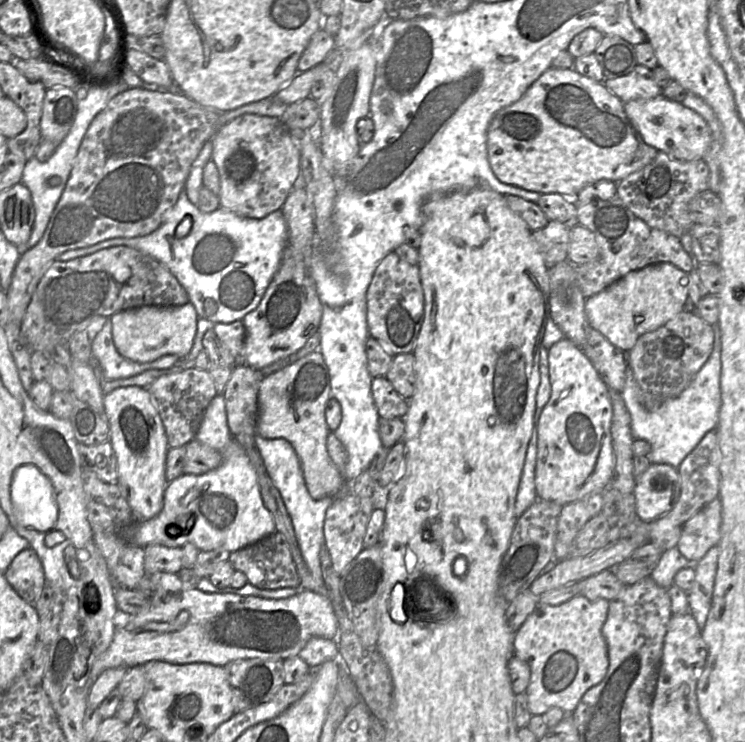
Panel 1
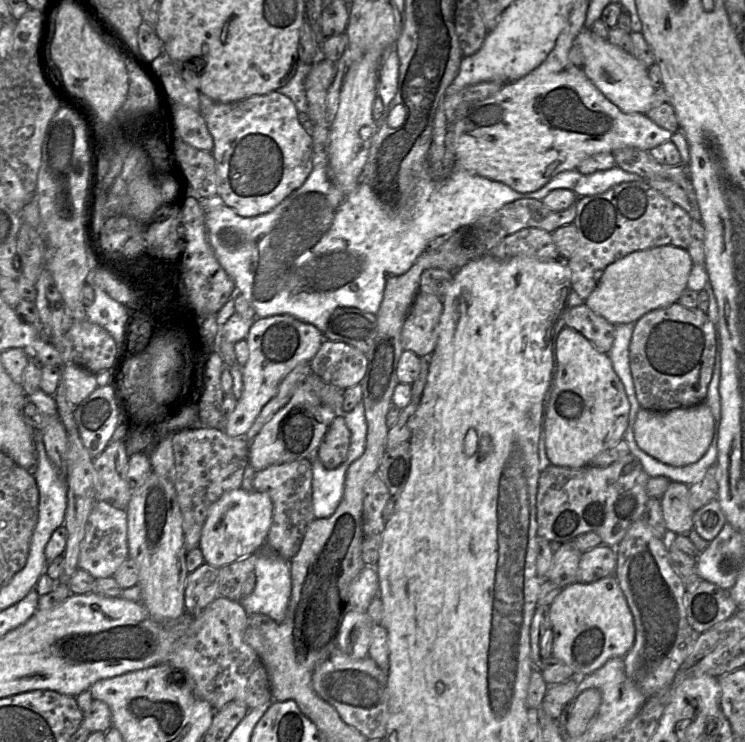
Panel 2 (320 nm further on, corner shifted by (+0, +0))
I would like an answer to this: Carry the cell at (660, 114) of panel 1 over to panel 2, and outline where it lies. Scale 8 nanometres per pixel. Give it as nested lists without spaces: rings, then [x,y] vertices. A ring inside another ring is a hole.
[[[583,28],[577,35],[574,45],[582,52],[583,66],[581,67],[588,79],[595,87],[614,105],[626,113],[646,114],[652,106],[655,92],[648,76],[648,68],[637,60],[632,54],[625,52],[620,47],[611,44],[608,39],[603,39],[593,33],[590,28]]]

